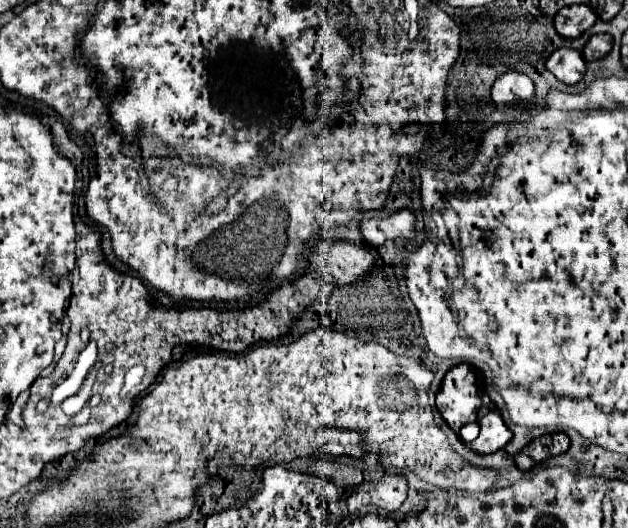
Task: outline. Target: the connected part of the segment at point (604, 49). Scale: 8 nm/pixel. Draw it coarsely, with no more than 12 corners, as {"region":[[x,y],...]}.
{"region":[[592,35],[582,49],[586,61],[602,59],[612,49],[612,35]]}

